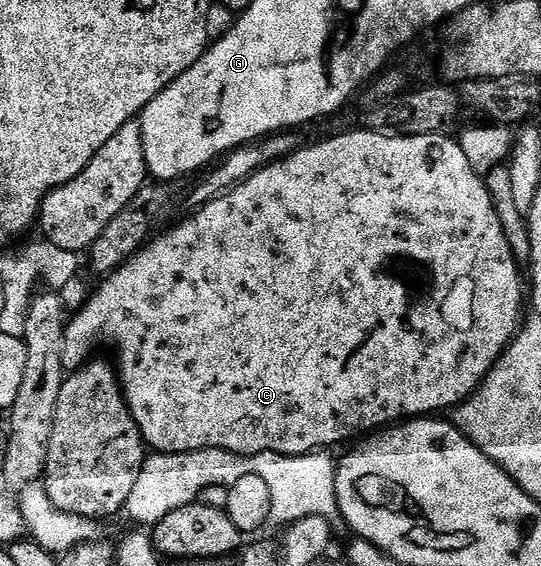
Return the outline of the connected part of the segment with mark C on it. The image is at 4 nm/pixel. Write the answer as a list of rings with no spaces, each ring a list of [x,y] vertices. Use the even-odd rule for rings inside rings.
[[[358,128],[358,129],[359,129],[359,130],[351,130],[351,131],[349,131],[349,132],[348,132],[348,134],[339,134],[339,135],[337,135],[337,136],[336,136],[336,138],[327,138],[327,139],[325,139],[325,140],[324,140],[324,142],[319,142],[319,143],[317,143],[317,144],[316,144],[316,146],[311,146],[311,144],[307,144],[307,145],[304,145],[304,147],[303,147],[303,149],[302,149],[302,150],[298,150],[298,151],[297,151],[297,152],[293,152],[293,153],[292,153],[292,154],[291,154],[291,155],[290,155],[290,156],[288,156],[288,158],[282,158],[282,160],[280,160],[280,161],[279,161],[279,162],[274,162],[274,163],[273,163],[273,164],[269,164],[269,165],[268,165],[268,166],[266,166],[266,167],[265,167],[265,168],[261,168],[261,169],[260,169],[260,170],[258,170],[258,171],[257,171],[257,172],[256,172],[256,174],[253,174],[253,175],[251,175],[251,176],[249,176],[249,178],[248,178],[248,179],[247,179],[247,180],[245,180],[245,181],[244,181],[244,182],[242,182],[242,183],[241,183],[241,184],[240,184],[240,186],[235,186],[235,187],[234,187],[234,188],[232,188],[232,189],[231,189],[231,190],[230,190],[230,191],[229,191],[229,192],[228,192],[228,193],[227,193],[227,194],[223,194],[223,195],[222,195],[222,196],[220,196],[220,197],[219,197],[219,198],[215,198],[215,199],[214,199],[214,200],[213,200],[213,201],[211,201],[211,202],[207,202],[207,203],[205,203],[205,204],[204,204],[204,206],[200,206],[200,207],[199,207],[199,209],[198,209],[198,210],[196,210],[196,211],[194,211],[194,213],[192,213],[192,214],[191,214],[191,215],[190,215],[190,216],[187,216],[187,219],[185,219],[185,220],[184,220],[184,222],[179,222],[179,223],[177,223],[177,224],[176,224],[176,226],[175,226],[175,227],[173,227],[173,228],[172,228],[172,230],[167,230],[167,231],[165,231],[165,232],[164,232],[164,234],[163,234],[163,235],[161,235],[161,236],[160,236],[160,238],[156,238],[156,236],[155,236],[155,237],[152,237],[152,238],[151,238],[151,239],[150,239],[150,241],[148,241],[148,242],[147,242],[147,243],[146,243],[146,245],[144,245],[144,246],[143,246],[143,247],[142,247],[142,248],[140,248],[140,249],[139,249],[139,250],[138,250],[138,251],[136,251],[136,253],[135,253],[135,254],[132,254],[132,255],[131,255],[131,258],[130,258],[130,259],[128,259],[128,261],[127,261],[127,262],[126,262],[126,263],[124,263],[124,265],[123,265],[123,266],[119,266],[119,267],[117,267],[117,269],[116,269],[116,270],[114,270],[114,271],[112,271],[112,272],[111,272],[111,273],[110,273],[110,274],[108,274],[108,275],[106,275],[106,277],[104,277],[104,278],[103,278],[103,279],[102,279],[102,281],[100,281],[100,282],[103,282],[103,283],[101,283],[101,284],[100,284],[100,286],[99,286],[99,287],[97,287],[97,288],[96,288],[96,290],[95,290],[95,287],[94,287],[94,289],[92,289],[92,290],[91,290],[91,291],[90,291],[90,294],[89,294],[89,297],[88,297],[88,299],[87,299],[87,302],[86,302],[86,303],[84,303],[84,305],[83,305],[83,306],[82,306],[82,307],[80,307],[80,309],[79,309],[79,310],[76,310],[76,311],[74,311],[74,313],[72,313],[72,314],[71,314],[71,315],[70,315],[70,318],[69,318],[69,321],[68,321],[68,323],[67,323],[67,327],[66,327],[66,328],[65,328],[65,340],[64,340],[64,341],[63,341],[63,369],[64,369],[64,371],[67,371],[67,372],[70,372],[70,371],[73,371],[73,370],[76,370],[76,369],[77,369],[77,368],[78,368],[78,367],[79,367],[79,366],[81,366],[81,365],[83,365],[83,363],[84,363],[84,362],[86,362],[86,361],[88,361],[88,359],[90,359],[90,358],[91,358],[91,357],[92,357],[92,355],[94,355],[94,354],[95,354],[95,353],[96,353],[96,351],[98,351],[98,350],[95,350],[95,349],[97,349],[97,348],[98,348],[98,346],[103,346],[103,345],[107,345],[107,346],[115,346],[115,350],[116,350],[116,352],[117,352],[117,353],[119,353],[119,362],[118,362],[118,361],[117,361],[117,377],[118,377],[118,379],[119,379],[119,385],[120,385],[120,386],[122,386],[122,387],[123,387],[123,399],[124,399],[124,400],[125,400],[125,401],[127,401],[127,407],[128,407],[128,408],[129,408],[129,412],[130,412],[130,413],[131,413],[131,415],[132,415],[132,416],[133,416],[133,420],[134,420],[134,421],[135,421],[135,423],[136,423],[136,424],[137,424],[137,428],[138,428],[138,429],[139,429],[139,431],[140,431],[140,432],[141,432],[141,436],[142,436],[142,437],[143,437],[143,440],[144,440],[144,443],[146,443],[146,445],[147,445],[147,446],[148,446],[148,447],[150,447],[150,449],[151,449],[151,450],[152,450],[152,451],[155,451],[155,452],[162,452],[162,453],[165,453],[165,454],[184,454],[184,453],[185,453],[185,452],[193,452],[193,451],[194,451],[194,450],[208,450],[208,449],[209,449],[209,448],[217,448],[217,449],[218,449],[218,450],[228,450],[228,452],[229,452],[229,453],[231,453],[231,454],[242,454],[242,455],[244,455],[244,456],[250,456],[250,455],[253,455],[253,454],[309,454],[309,453],[312,453],[312,452],[319,452],[319,451],[322,451],[322,450],[323,450],[323,449],[324,449],[324,448],[331,448],[331,447],[327,447],[327,446],[335,446],[335,445],[337,445],[337,444],[338,444],[338,442],[347,442],[347,441],[349,441],[349,440],[350,440],[350,438],[355,438],[355,437],[357,437],[357,436],[358,436],[358,434],[363,434],[363,435],[362,435],[362,436],[367,436],[367,435],[370,435],[370,434],[371,434],[371,433],[372,433],[372,432],[379,432],[379,431],[382,431],[382,430],[383,430],[383,429],[384,429],[384,428],[387,428],[387,427],[390,427],[390,426],[391,426],[391,425],[392,425],[392,424],[398,424],[398,423],[400,423],[400,422],[402,422],[402,421],[404,421],[404,420],[410,420],[410,419],[412,419],[412,418],[422,418],[422,417],[424,417],[424,416],[435,416],[435,415],[438,415],[438,414],[439,414],[439,413],[440,413],[440,412],[443,412],[443,411],[439,411],[439,410],[447,410],[447,409],[448,409],[448,410],[447,410],[447,411],[450,411],[450,410],[451,410],[451,409],[452,409],[452,408],[454,408],[454,407],[456,407],[456,406],[458,406],[458,405],[459,405],[459,403],[460,403],[460,402],[463,402],[463,401],[464,401],[464,400],[465,400],[465,399],[467,399],[467,398],[468,398],[468,396],[469,396],[469,395],[470,395],[470,394],[474,394],[474,393],[475,393],[475,391],[476,391],[476,390],[478,390],[478,389],[479,389],[479,385],[480,385],[480,384],[482,384],[482,382],[483,382],[483,381],[484,381],[484,379],[486,379],[486,378],[487,378],[487,373],[489,373],[489,371],[491,371],[491,370],[492,370],[492,368],[493,368],[493,367],[495,367],[495,361],[496,361],[496,360],[498,360],[498,358],[499,358],[499,357],[500,357],[500,356],[501,356],[501,355],[503,355],[503,352],[504,352],[504,350],[506,350],[506,349],[507,349],[507,345],[509,345],[509,344],[510,344],[510,343],[511,343],[511,340],[512,340],[512,338],[514,338],[514,337],[515,337],[515,335],[516,335],[516,333],[517,333],[517,331],[518,331],[518,329],[519,329],[519,327],[520,327],[520,325],[521,325],[521,317],[520,317],[520,318],[519,318],[519,313],[521,313],[521,312],[522,312],[522,310],[523,310],[523,298],[524,298],[524,302],[525,302],[525,278],[524,278],[524,275],[523,275],[523,278],[522,278],[522,276],[521,276],[521,275],[519,275],[519,270],[521,270],[521,268],[520,268],[520,265],[519,265],[519,264],[518,264],[518,263],[517,263],[517,262],[516,262],[516,261],[515,261],[515,257],[514,257],[514,256],[513,256],[513,254],[512,254],[512,252],[511,252],[511,249],[510,249],[510,248],[509,248],[509,240],[505,240],[505,232],[501,232],[501,220],[500,220],[500,219],[499,219],[499,217],[498,217],[498,216],[497,216],[497,212],[496,212],[496,211],[495,211],[495,205],[494,205],[494,204],[493,204],[493,200],[492,200],[492,199],[491,199],[491,194],[490,194],[490,193],[489,193],[489,192],[488,192],[488,191],[487,191],[487,183],[486,183],[486,181],[485,181],[485,178],[484,178],[484,175],[481,175],[481,174],[479,174],[479,173],[478,173],[478,172],[476,172],[476,170],[475,170],[475,169],[474,169],[474,168],[473,168],[473,164],[469,164],[469,159],[467,159],[467,157],[465,157],[465,152],[461,152],[461,148],[460,148],[460,147],[459,147],[459,143],[458,143],[458,141],[456,141],[456,139],[455,139],[455,138],[454,138],[454,137],[451,137],[451,136],[448,136],[448,135],[446,135],[446,134],[434,134],[434,135],[433,135],[433,136],[385,136],[385,135],[384,135],[384,134],[378,134],[378,133],[377,133],[377,132],[373,132],[373,131],[372,131],[372,130],[368,130],[368,129],[366,129],[366,128]]]

